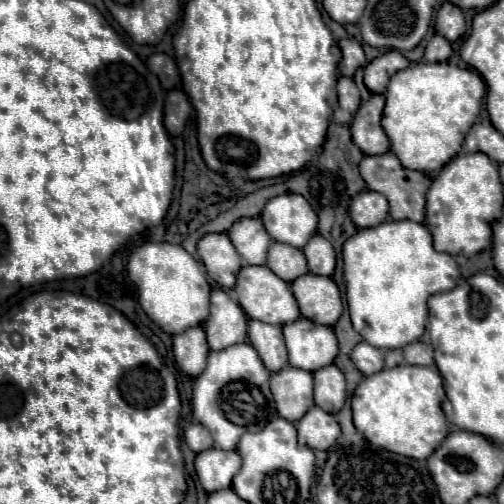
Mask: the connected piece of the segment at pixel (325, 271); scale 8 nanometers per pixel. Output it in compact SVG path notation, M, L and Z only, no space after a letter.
M314 235L306 247L302 249L306 261L308 261L308 269L314 275L324 275L330 277L334 273L334 263L336 263L336 255L334 249L330 245L330 241L326 241L322 235Z

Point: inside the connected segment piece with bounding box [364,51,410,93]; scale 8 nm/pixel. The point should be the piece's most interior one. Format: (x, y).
(377, 73)

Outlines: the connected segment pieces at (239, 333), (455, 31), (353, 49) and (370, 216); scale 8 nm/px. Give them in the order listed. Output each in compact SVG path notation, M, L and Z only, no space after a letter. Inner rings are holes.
M214 289L210 297L210 317L204 329L208 347L212 351L222 351L234 343L246 341L248 319L230 295L220 289Z
M444 3L438 13L436 13L436 33L440 33L442 37L446 37L448 41L456 41L466 33L466 21L464 21L464 13L452 5L452 3Z
M352 37L350 39L340 39L338 45L342 49L342 61L340 61L338 69L340 69L342 75L352 77L358 67L366 65L366 57L364 57L362 45L356 39L352 39Z
M362 191L350 203L350 219L356 227L374 227L386 221L388 217L388 201L384 195L376 191Z

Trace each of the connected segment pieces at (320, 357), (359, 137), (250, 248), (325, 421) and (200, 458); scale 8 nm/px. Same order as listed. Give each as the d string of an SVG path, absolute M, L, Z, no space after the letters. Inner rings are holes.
M298 319L290 325L284 325L282 329L288 349L288 363L292 367L312 373L316 369L332 365L338 353L338 339L332 327Z
M372 95L366 103L360 105L354 121L350 125L352 141L360 147L364 155L382 155L390 149L390 141L380 127L384 109L384 95Z
M246 217L228 231L232 245L248 265L266 265L266 249L272 239L258 217Z
M312 407L298 423L298 443L306 445L310 449L326 451L338 437L340 437L340 427L330 413L322 413L322 409Z
M212 447L196 455L194 469L204 491L214 493L230 487L230 481L234 473L238 473L240 463L242 459L238 457L236 451L224 451L224 449Z

